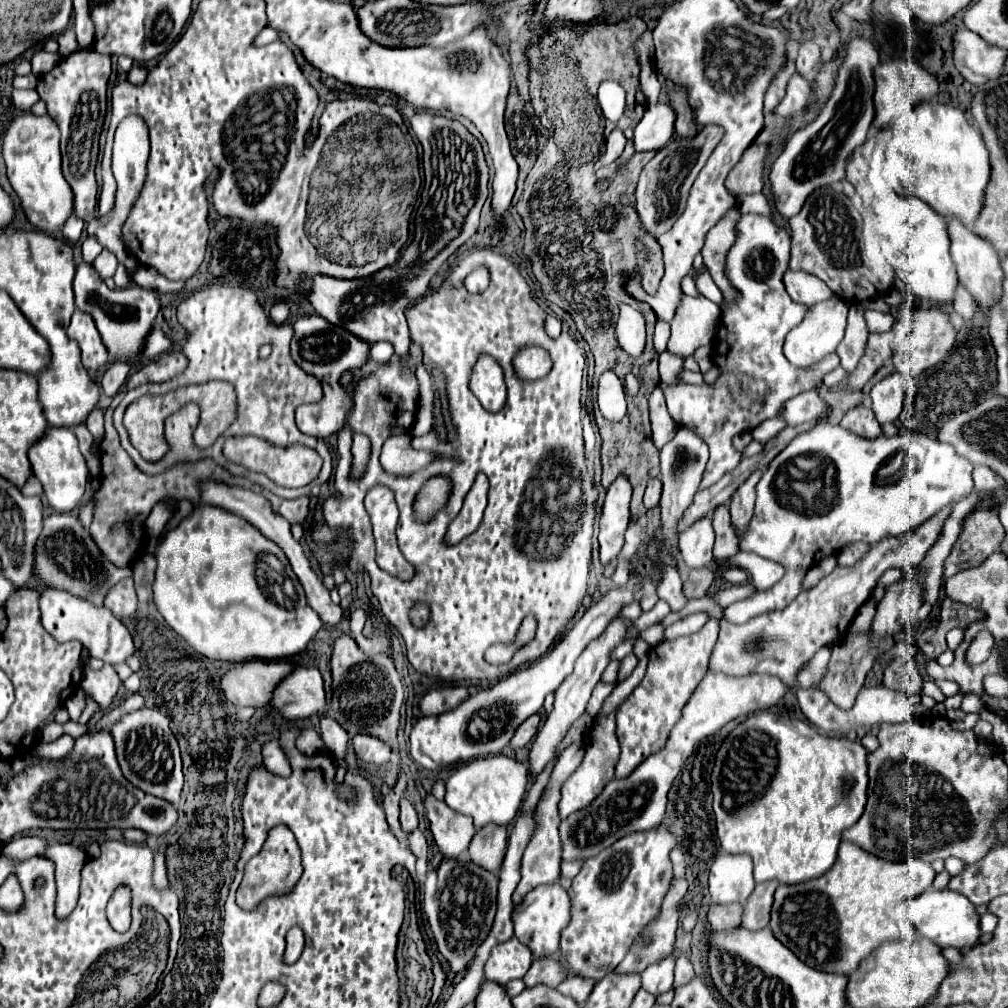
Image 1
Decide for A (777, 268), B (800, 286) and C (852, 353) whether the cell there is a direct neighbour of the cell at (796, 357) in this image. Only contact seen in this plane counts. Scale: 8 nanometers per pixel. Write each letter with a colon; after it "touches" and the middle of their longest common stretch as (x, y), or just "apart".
A: touches (788, 359)
B: touches (823, 300)
C: touches (844, 328)

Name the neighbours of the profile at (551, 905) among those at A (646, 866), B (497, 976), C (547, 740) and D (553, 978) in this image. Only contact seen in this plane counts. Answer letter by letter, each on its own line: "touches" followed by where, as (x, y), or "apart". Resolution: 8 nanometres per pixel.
A: touches (567, 924)
B: touches (523, 944)
C: apart
D: touches (544, 957)

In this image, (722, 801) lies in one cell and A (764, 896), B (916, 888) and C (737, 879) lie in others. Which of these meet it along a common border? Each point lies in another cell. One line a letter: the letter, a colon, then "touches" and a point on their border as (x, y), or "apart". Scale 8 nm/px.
A: touches (767, 880)
B: touches (818, 875)
C: touches (751, 861)

